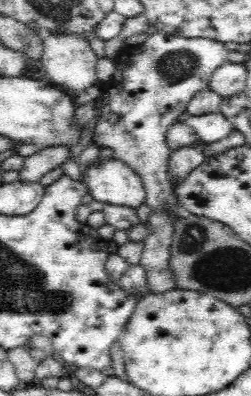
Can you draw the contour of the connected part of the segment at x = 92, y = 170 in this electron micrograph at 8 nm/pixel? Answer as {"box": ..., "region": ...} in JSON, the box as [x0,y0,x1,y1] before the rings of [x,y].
{"box":[83,160,146,209],"region":[[[96,160],[83,171],[83,181],[94,200],[136,209],[146,202],[146,190],[140,176],[123,161]]]}

